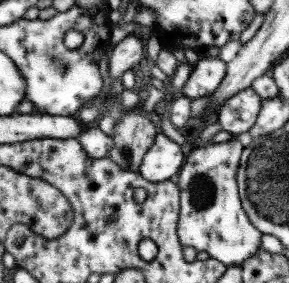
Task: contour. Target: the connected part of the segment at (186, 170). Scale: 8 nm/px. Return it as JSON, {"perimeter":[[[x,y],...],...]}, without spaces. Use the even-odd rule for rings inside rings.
{"perimeter":[[[231,137],[223,142],[208,142],[191,147],[179,169],[177,183],[179,208],[176,234],[181,246],[191,246],[196,252],[207,252],[223,266],[242,263],[255,255],[260,236],[247,218],[238,196],[235,170],[245,139]]]}

